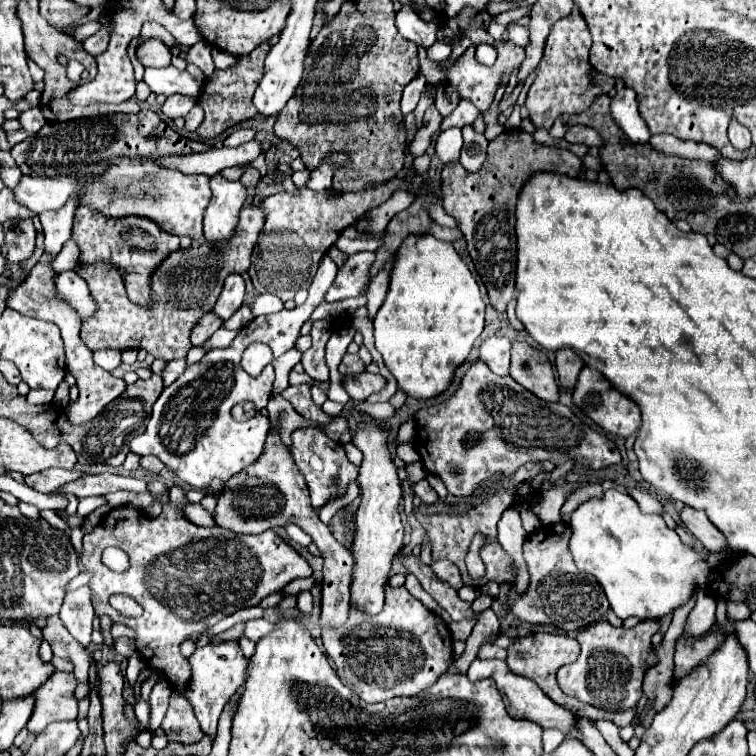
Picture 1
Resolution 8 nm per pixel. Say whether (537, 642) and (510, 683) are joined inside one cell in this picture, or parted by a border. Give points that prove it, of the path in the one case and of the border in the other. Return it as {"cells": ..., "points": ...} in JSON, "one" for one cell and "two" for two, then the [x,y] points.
{"cells":"two","points":[[506,660],[509,668],[515,674],[525,676],[525,678],[530,678],[533,682],[536,682],[555,704],[561,706]]}

